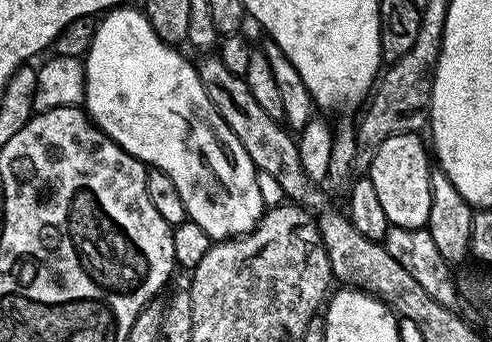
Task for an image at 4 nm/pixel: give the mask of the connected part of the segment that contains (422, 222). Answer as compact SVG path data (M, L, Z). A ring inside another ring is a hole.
M415 132L395 134L391 138L387 138L387 142L383 142L383 146L379 146L375 158L369 163L367 169L367 179L375 186L379 202L382 204L384 212L387 213L390 225L394 228L424 228L429 222L431 214L431 178L429 177L431 152L426 141L424 144L420 140L421 138Z

